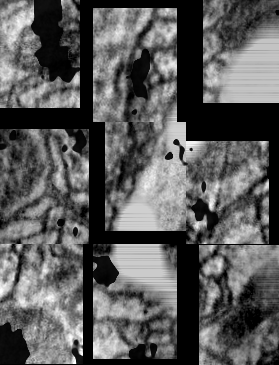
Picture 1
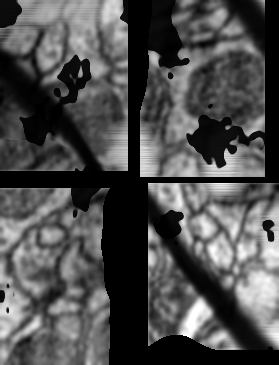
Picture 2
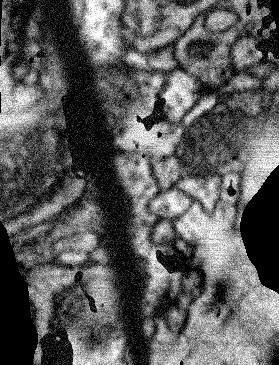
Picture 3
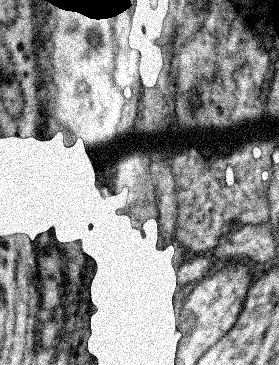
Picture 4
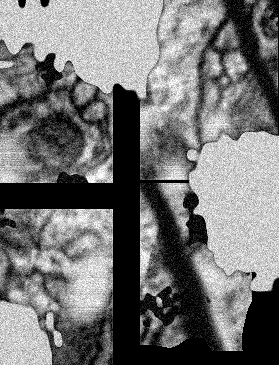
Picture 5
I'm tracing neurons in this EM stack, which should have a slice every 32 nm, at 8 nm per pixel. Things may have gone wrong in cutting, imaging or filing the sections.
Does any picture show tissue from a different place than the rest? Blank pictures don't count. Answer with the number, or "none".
4

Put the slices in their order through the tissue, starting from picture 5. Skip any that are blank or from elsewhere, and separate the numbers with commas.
5, 1, 2, 3

